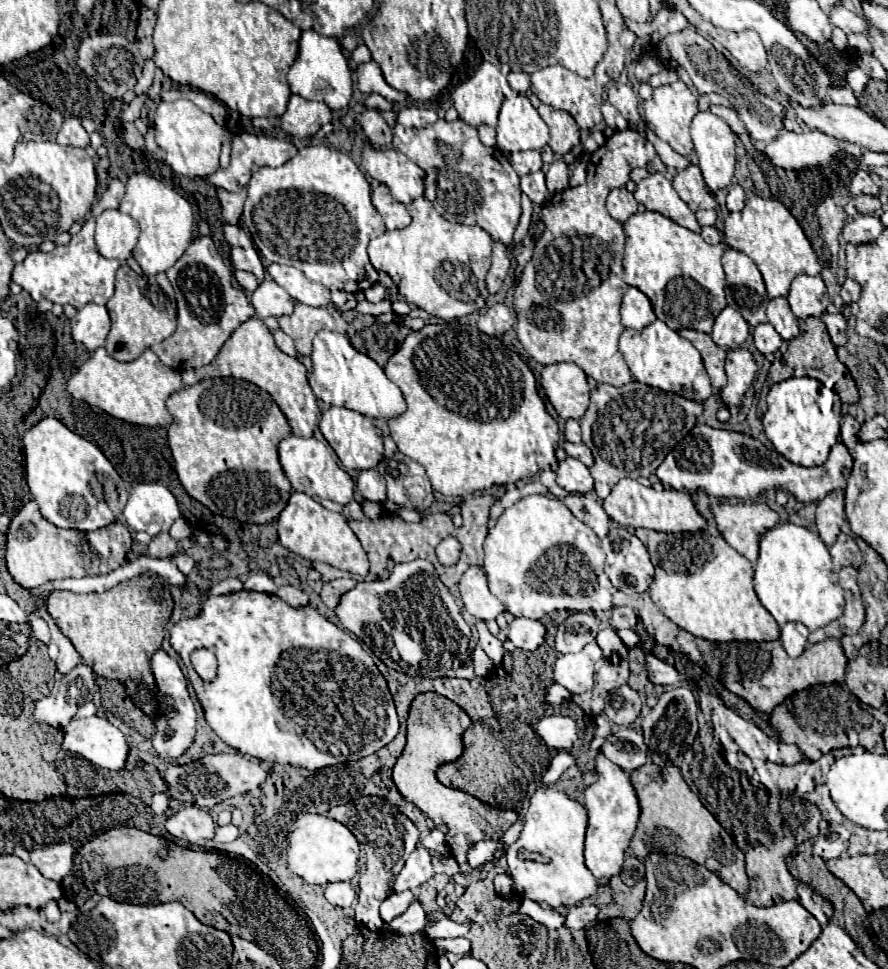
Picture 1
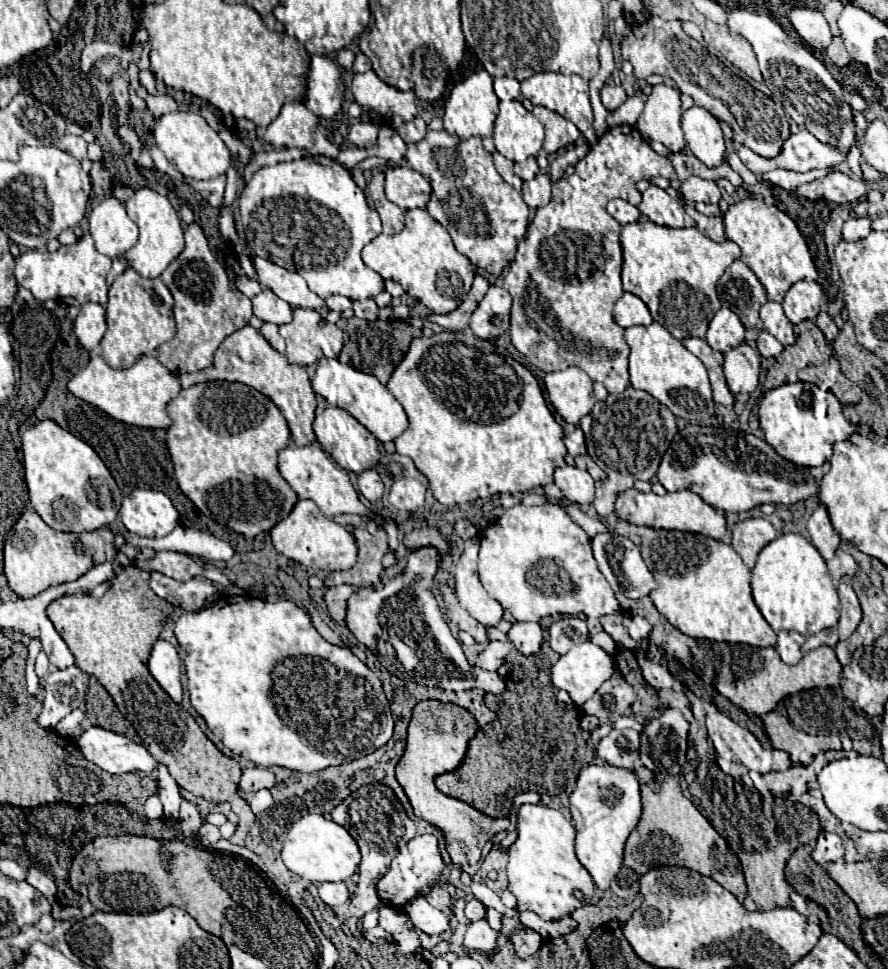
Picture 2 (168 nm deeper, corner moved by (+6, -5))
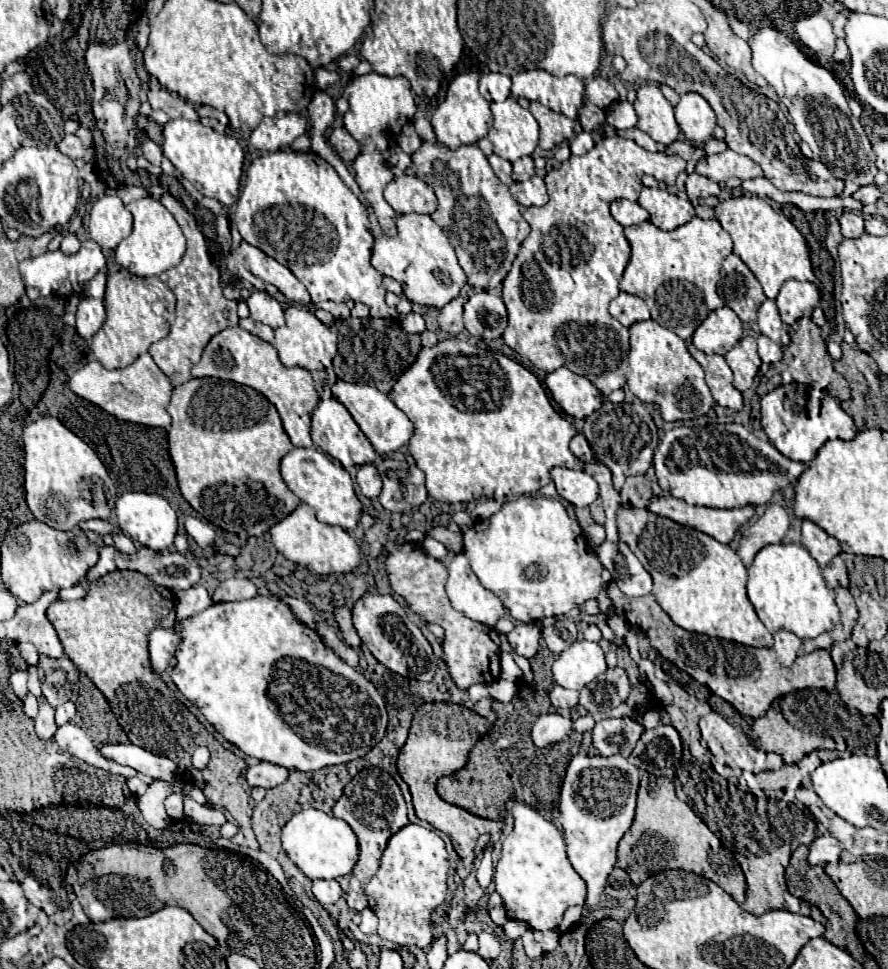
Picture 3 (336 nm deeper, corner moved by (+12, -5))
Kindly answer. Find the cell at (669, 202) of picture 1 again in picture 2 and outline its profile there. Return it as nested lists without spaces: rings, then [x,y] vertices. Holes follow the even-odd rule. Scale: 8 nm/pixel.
[[[650,186],[642,192],[642,202],[638,204],[638,210],[648,216],[654,224],[668,226],[668,228],[692,228],[696,222],[686,214],[684,204],[676,198],[672,198],[666,190],[658,186]]]

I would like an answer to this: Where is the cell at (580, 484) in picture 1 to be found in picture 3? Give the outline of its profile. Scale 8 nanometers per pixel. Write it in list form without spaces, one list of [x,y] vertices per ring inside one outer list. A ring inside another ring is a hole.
[[[554,468],[552,478],[556,490],[562,498],[572,502],[578,508],[590,506],[598,498],[598,484],[596,480],[582,472],[582,470],[568,470],[568,468]]]

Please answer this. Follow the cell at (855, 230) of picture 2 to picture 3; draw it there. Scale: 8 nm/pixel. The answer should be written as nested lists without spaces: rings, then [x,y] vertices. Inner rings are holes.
[[[844,210],[840,216],[840,226],[844,238],[860,238],[864,234],[864,220],[860,214]]]

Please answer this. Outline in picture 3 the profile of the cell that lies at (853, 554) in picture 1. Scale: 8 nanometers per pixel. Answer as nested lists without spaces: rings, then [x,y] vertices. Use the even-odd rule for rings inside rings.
[[[836,556],[826,568],[824,568],[824,578],[826,578],[826,584],[830,588],[836,588],[836,586],[844,586],[848,588],[848,574],[846,574],[846,564],[840,556]]]

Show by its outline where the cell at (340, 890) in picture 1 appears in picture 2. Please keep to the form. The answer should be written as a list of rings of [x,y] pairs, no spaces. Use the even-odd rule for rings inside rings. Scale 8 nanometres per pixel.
[[[324,882],[324,884],[320,884],[318,892],[320,892],[322,902],[326,902],[330,908],[348,902],[348,898],[350,898],[350,892],[344,882]]]

